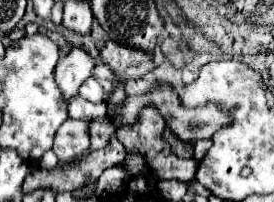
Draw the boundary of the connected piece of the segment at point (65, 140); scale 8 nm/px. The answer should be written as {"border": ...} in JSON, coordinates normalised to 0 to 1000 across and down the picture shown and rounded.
{"border":[[[248,584],[204,653],[197,683],[197,762],[212,772],[219,802],[255,802],[277,772],[307,762],[321,743],[328,683],[321,683],[321,604],[299,594],[263,594]]]}

